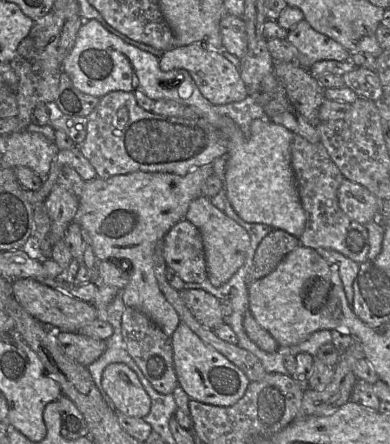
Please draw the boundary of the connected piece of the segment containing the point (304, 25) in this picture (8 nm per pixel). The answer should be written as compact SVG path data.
M306 20L300 21L289 30L286 39L296 50L296 62L307 70L318 61L350 60L347 49L328 36L317 32Z

